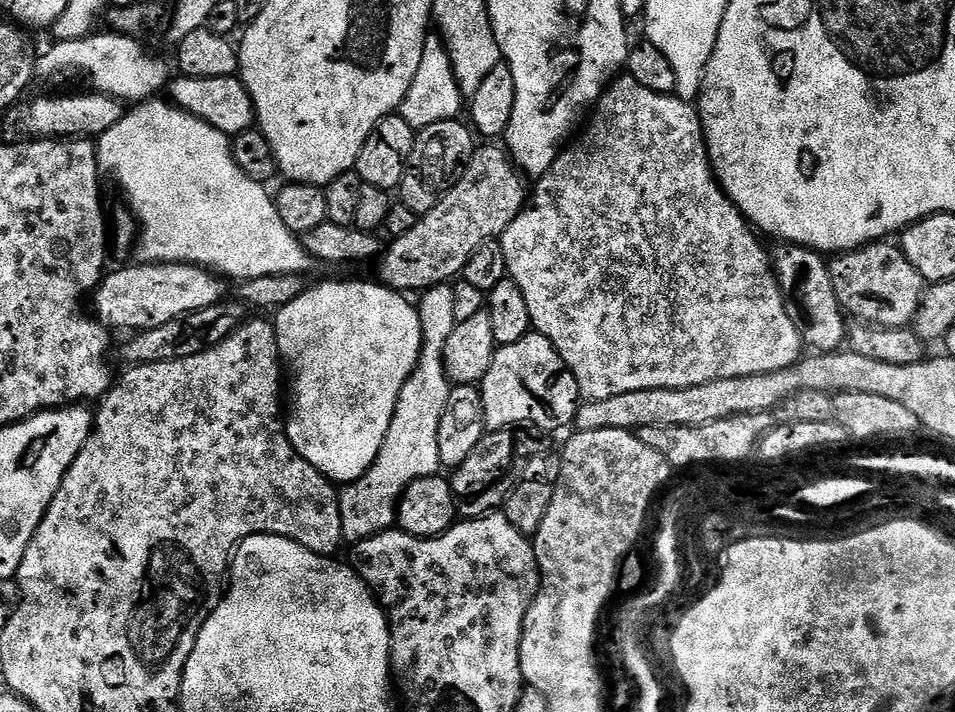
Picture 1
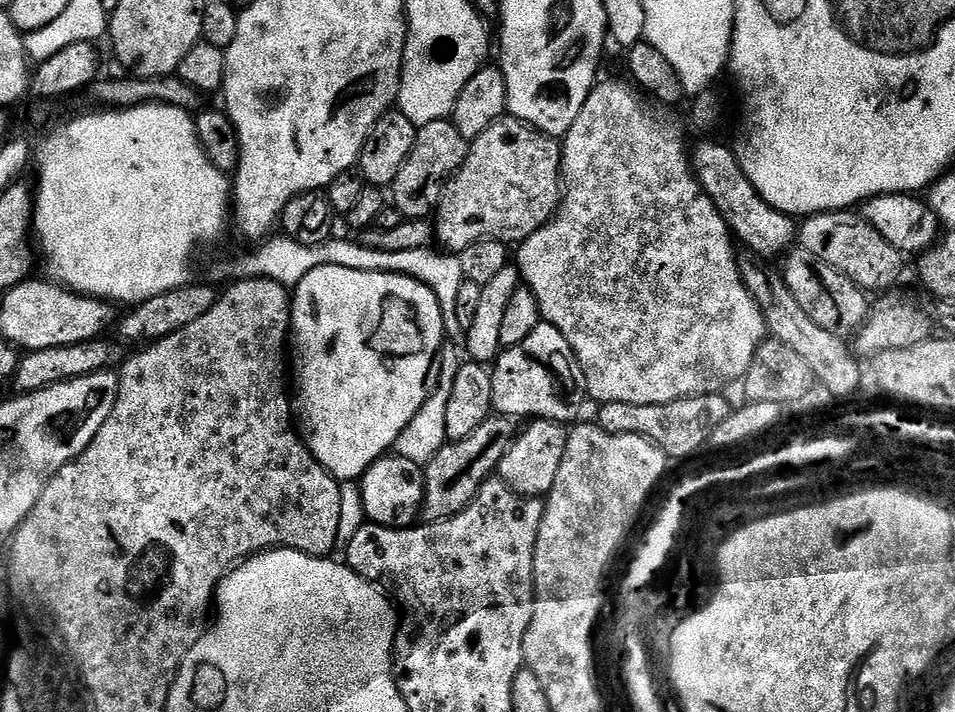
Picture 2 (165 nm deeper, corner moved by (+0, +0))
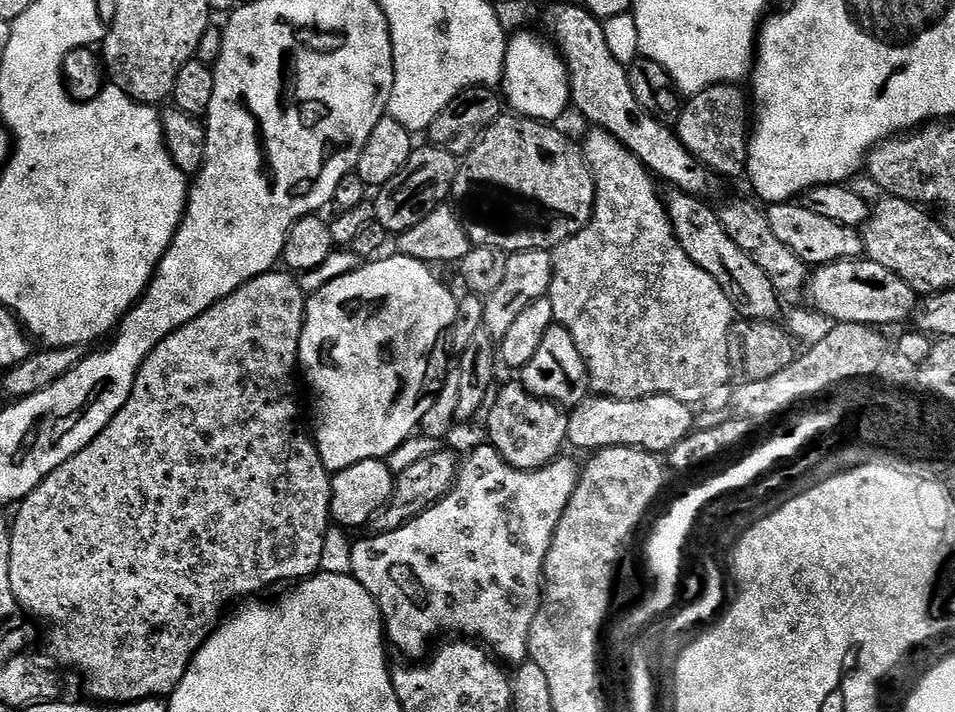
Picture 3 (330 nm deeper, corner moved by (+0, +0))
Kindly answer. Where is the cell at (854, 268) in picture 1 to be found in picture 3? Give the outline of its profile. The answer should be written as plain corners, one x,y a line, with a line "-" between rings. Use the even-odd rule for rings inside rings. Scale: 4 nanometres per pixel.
799,202
768,204
766,211
774,238
778,238
786,250
793,252
806,265
833,264
839,260
854,260
864,256
864,240
857,229
830,222
830,218
822,218
806,210

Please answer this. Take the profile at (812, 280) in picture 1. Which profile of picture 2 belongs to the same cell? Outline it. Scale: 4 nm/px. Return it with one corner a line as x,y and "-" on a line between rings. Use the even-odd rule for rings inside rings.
724,144
698,145
693,152
691,149
690,167
701,188
714,202
718,214
726,222
728,231
739,243
741,240
748,247
745,249
749,253
760,258
780,255
783,257
793,247
791,244
794,244
798,236
793,217
787,212
779,212
759,196
756,187
740,169
735,151
729,145
728,148

